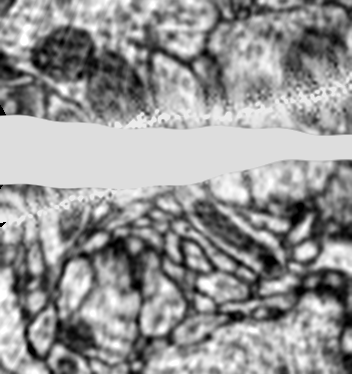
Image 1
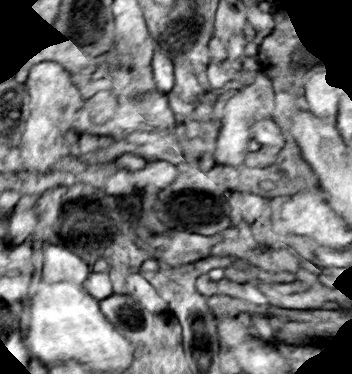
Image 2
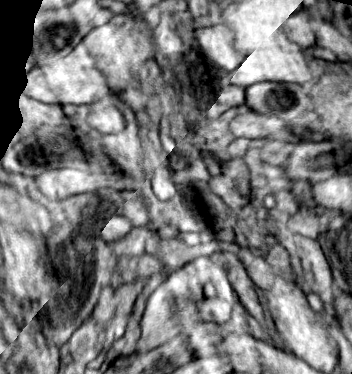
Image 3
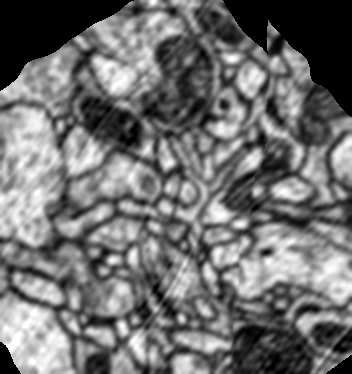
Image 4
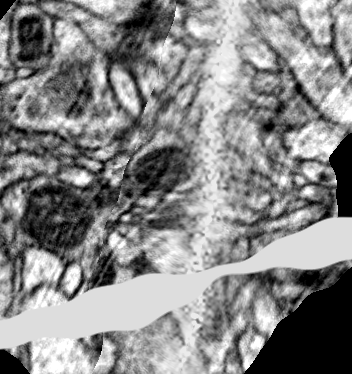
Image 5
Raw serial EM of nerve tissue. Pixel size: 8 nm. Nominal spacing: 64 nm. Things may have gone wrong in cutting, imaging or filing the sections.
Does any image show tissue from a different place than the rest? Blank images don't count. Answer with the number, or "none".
1

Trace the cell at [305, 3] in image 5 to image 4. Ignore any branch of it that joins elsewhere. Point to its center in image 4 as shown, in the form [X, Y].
[341, 160]

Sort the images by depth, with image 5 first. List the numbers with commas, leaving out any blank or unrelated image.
5, 2, 3, 4

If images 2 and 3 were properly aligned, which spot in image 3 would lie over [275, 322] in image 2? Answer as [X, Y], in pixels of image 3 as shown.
[331, 234]

